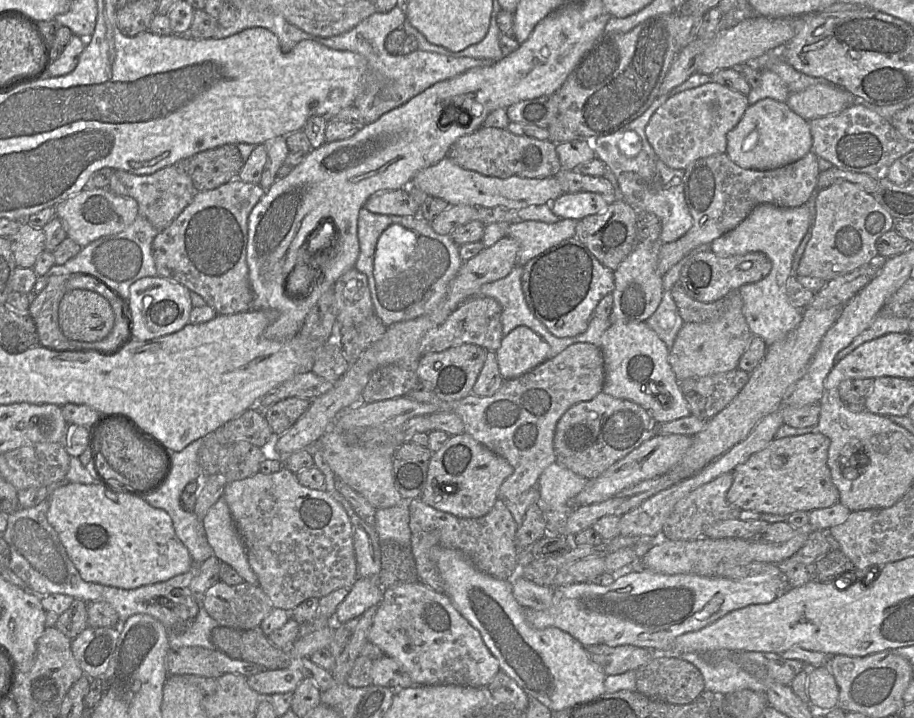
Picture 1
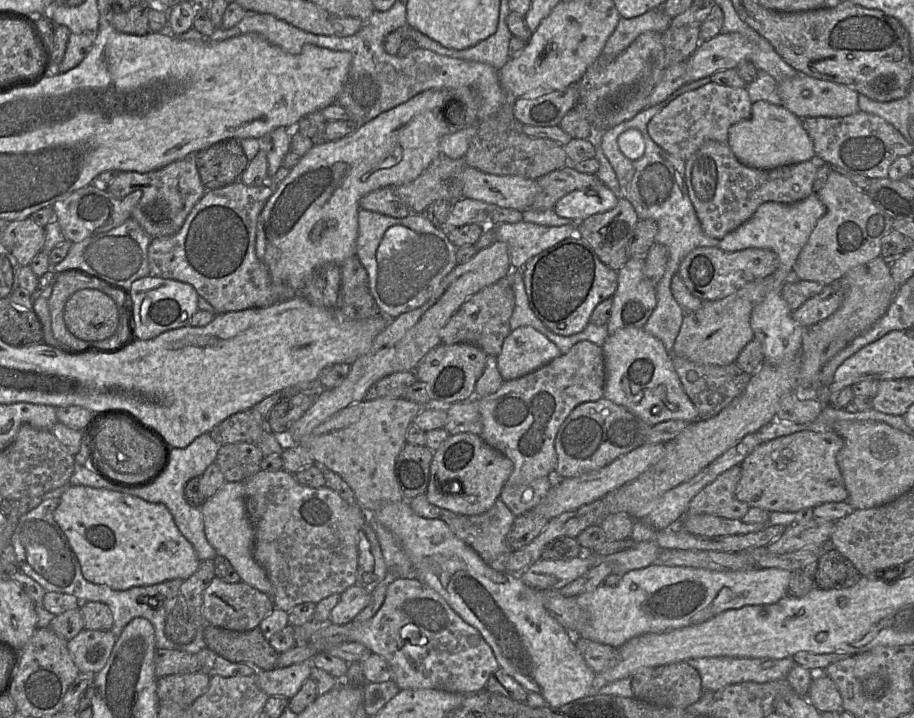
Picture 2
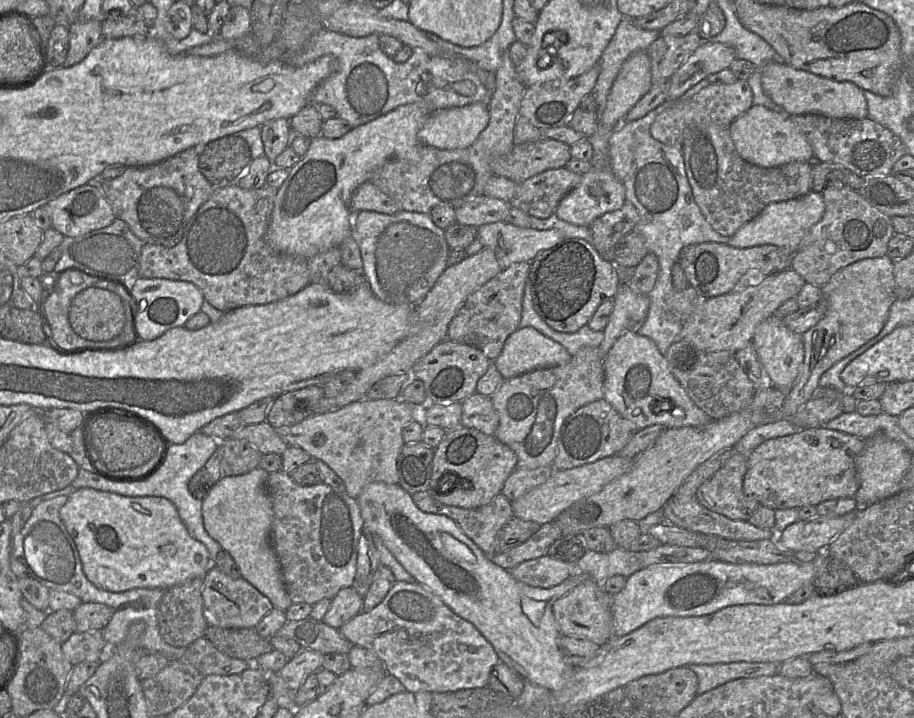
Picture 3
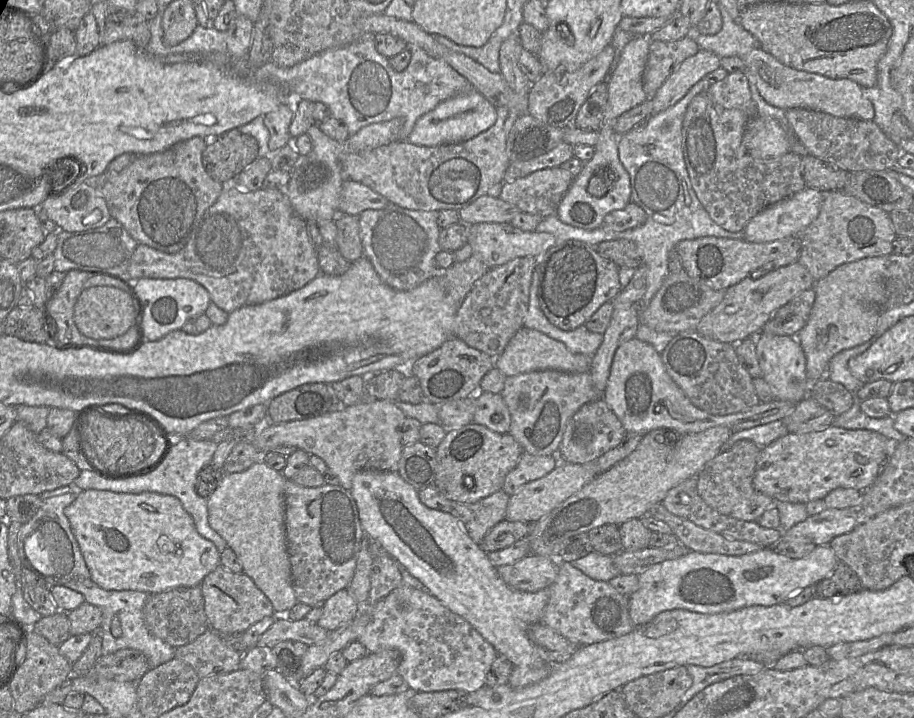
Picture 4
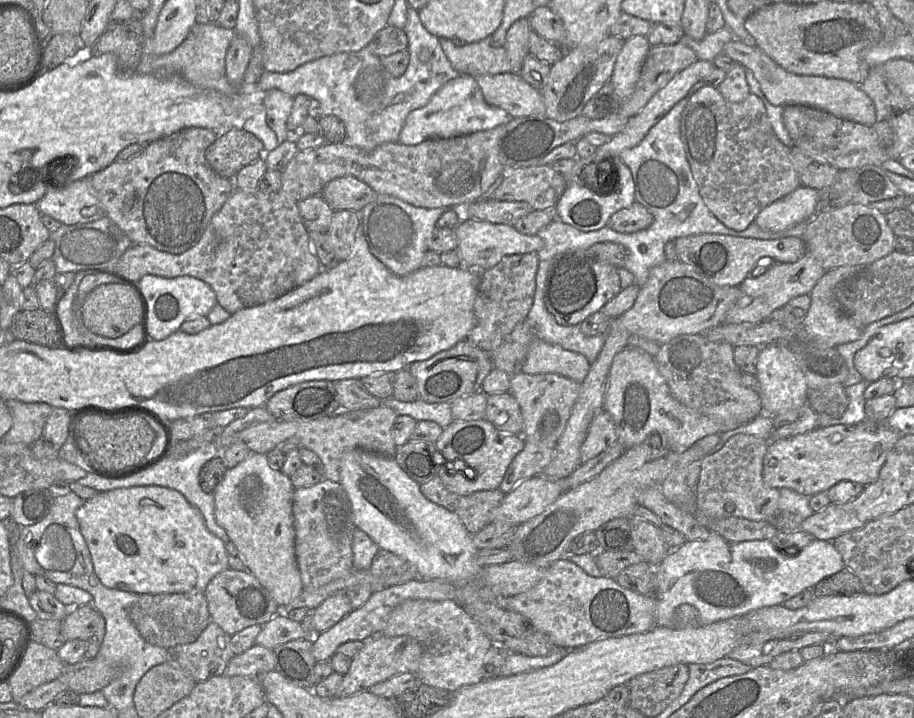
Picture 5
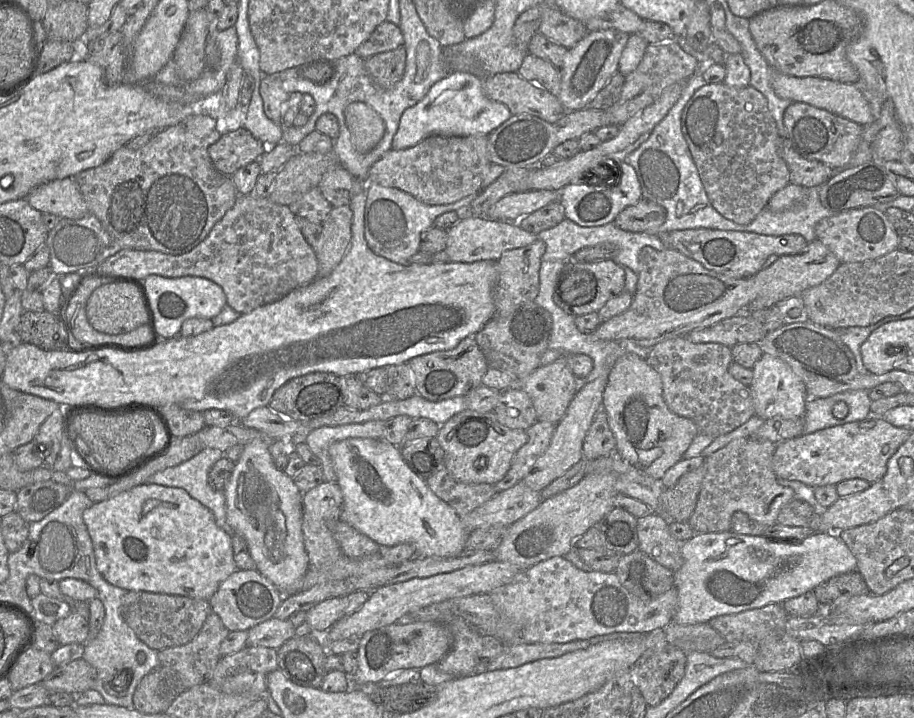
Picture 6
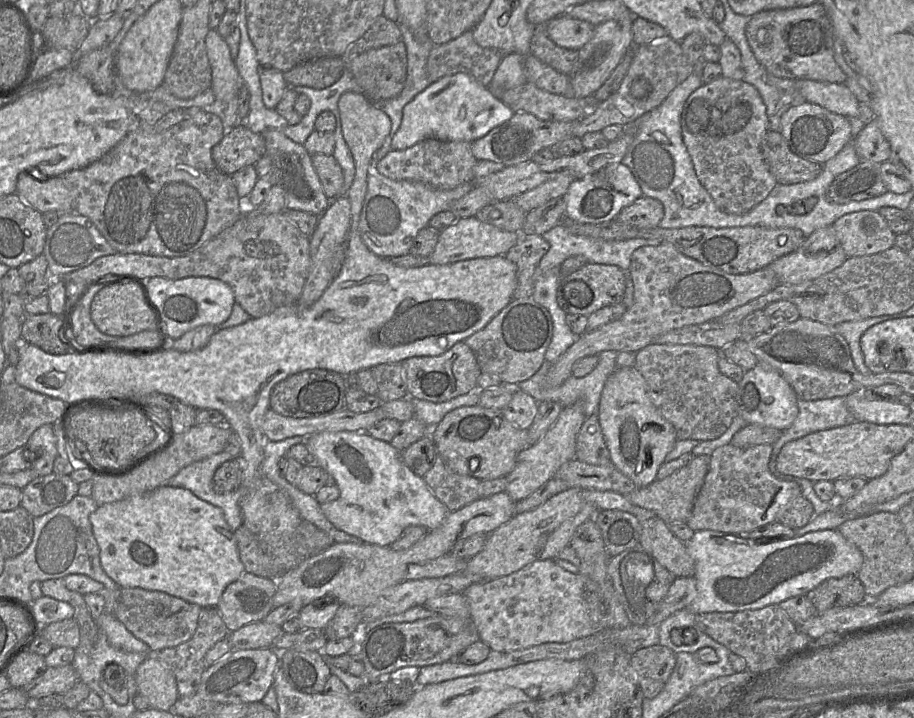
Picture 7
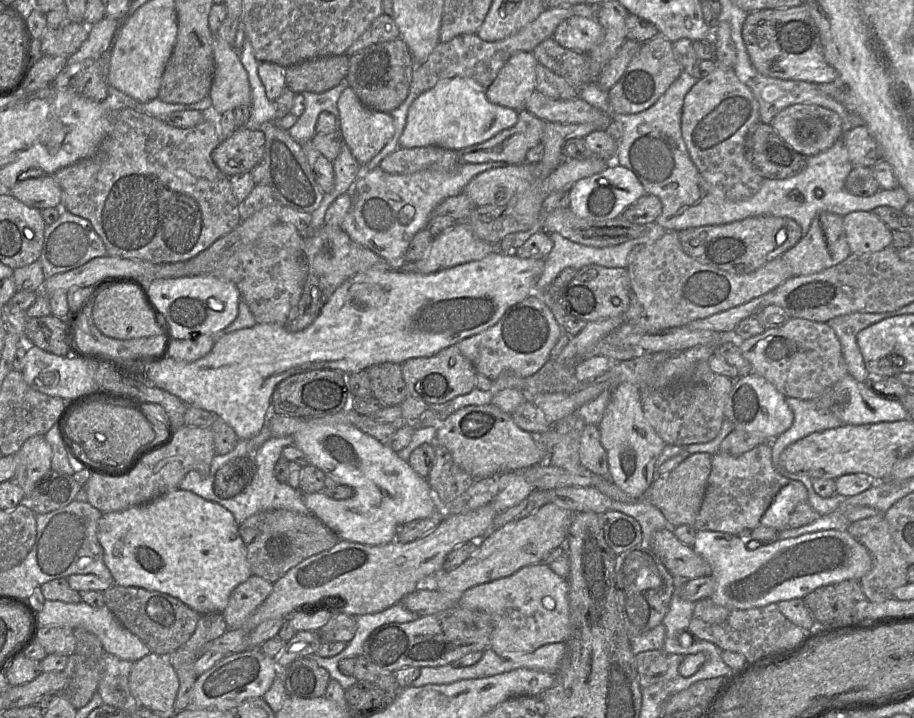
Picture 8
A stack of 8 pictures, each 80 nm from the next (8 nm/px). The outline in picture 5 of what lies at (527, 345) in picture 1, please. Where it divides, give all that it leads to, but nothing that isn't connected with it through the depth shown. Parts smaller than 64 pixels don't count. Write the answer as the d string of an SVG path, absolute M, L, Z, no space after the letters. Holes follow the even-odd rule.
M536 338L529 346L521 372L557 373L581 383L590 366L591 363L584 355Z

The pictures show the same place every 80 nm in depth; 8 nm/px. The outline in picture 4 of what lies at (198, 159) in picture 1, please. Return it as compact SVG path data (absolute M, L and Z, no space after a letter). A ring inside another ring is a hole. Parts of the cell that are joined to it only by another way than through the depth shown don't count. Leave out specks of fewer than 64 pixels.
M236 128L208 140L202 154L207 174L223 185L233 184L235 178L258 158L257 140Z

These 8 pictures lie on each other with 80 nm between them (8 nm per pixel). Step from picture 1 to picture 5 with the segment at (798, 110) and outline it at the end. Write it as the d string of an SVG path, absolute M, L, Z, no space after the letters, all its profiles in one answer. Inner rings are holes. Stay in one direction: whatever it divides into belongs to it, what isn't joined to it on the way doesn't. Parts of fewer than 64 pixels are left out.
M736 39L726 43L723 52L753 73L762 93L772 105L783 107L790 105L810 106L829 112L838 118L868 126L878 122L873 101L859 85L849 80L791 73L779 66L756 45L749 46Z

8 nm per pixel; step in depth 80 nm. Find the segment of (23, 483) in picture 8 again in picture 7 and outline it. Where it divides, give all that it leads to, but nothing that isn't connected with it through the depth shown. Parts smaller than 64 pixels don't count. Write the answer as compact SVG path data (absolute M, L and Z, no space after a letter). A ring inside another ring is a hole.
M53 424L40 426L32 433L26 446L36 454L32 469L38 476L45 476L53 472L53 464L57 455L57 439L53 431Z

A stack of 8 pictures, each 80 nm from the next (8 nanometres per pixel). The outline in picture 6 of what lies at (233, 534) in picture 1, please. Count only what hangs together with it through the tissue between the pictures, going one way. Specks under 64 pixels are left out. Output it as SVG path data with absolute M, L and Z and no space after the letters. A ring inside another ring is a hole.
M263 434L246 444L240 459L235 462L231 477L223 491L227 522L236 533L245 538L256 563L256 570L268 578L283 596L289 596L301 591L301 582L309 570L309 559L302 532L301 491L291 477L275 466L268 451L268 446L273 442L273 439Z

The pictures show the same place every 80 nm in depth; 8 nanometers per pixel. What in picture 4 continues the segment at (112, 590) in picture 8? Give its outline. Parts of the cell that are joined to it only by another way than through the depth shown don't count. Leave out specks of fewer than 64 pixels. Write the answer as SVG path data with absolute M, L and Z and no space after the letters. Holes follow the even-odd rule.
M200 585L148 594L143 607L143 616L149 632L174 648L193 642L210 628Z

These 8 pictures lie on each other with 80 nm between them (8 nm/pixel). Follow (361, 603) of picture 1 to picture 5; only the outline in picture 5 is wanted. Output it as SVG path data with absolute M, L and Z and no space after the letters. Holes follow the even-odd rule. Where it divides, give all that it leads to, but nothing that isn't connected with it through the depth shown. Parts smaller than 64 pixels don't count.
M346 592L329 596L312 611L313 633L319 634L330 629L352 610L353 607Z

